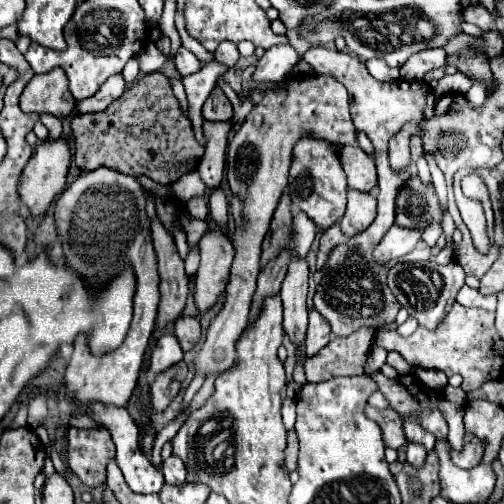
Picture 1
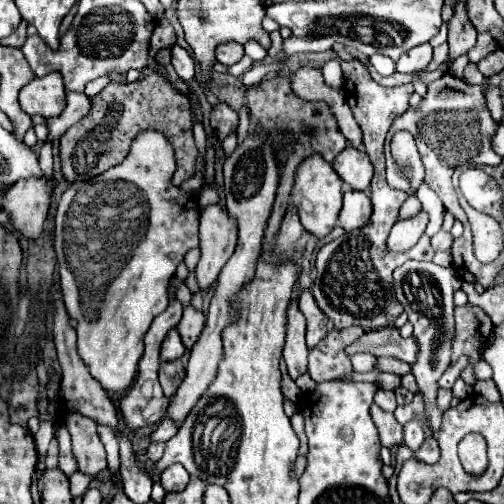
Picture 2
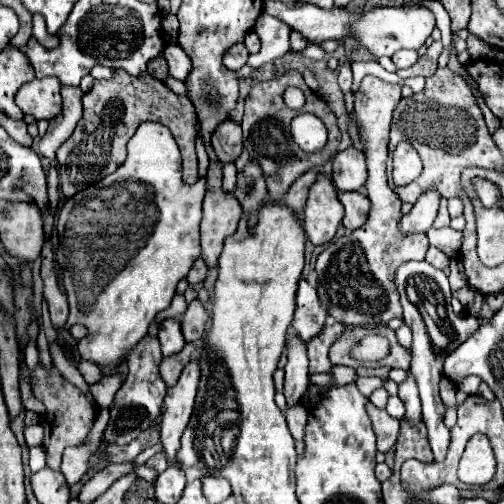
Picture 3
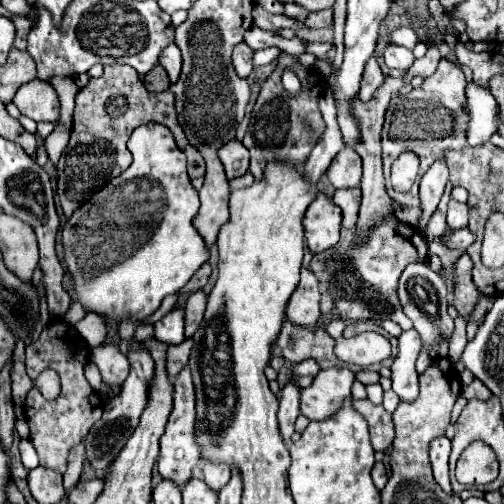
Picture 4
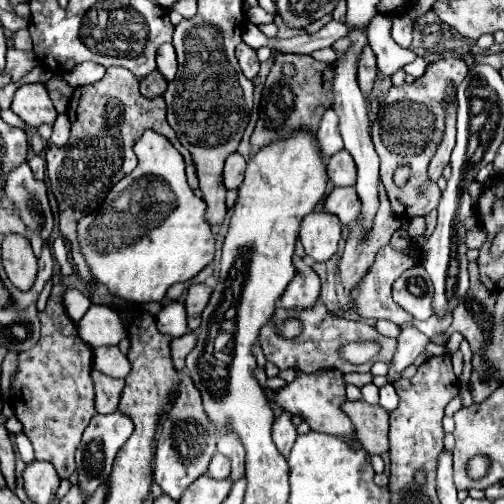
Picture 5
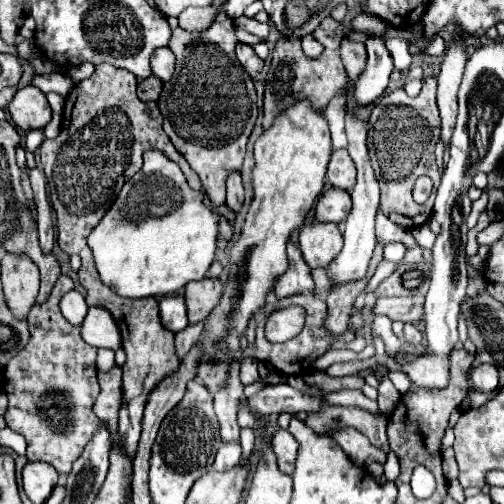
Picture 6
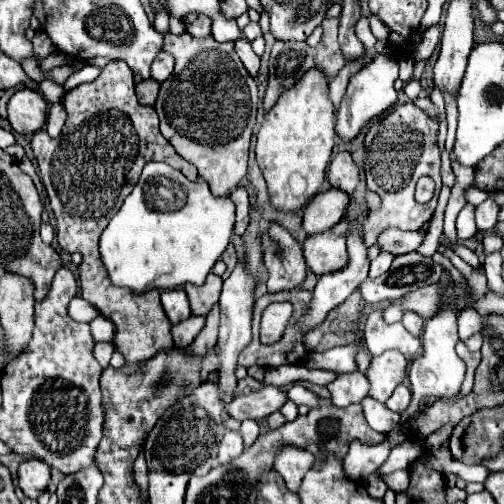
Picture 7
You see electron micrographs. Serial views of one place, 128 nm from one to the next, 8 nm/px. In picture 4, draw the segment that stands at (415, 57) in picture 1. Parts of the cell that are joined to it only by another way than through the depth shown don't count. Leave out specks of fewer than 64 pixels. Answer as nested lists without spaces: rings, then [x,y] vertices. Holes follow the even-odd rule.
[[[386,44],[384,50],[384,62],[388,68],[398,68],[398,70],[408,70],[414,62],[414,54],[408,48],[396,46],[396,44]]]

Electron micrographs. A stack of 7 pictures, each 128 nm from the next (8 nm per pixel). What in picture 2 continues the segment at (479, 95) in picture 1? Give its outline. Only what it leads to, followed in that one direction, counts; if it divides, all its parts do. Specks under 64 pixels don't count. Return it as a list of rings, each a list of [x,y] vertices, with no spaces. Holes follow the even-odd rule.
[[[469,62],[464,70],[464,81],[470,85],[481,84],[483,75],[477,70],[476,64]]]

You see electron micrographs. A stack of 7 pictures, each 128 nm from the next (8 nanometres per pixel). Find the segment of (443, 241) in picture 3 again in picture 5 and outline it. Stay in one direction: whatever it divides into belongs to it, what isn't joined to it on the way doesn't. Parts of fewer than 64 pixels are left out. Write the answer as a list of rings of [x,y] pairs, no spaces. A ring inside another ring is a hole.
[[[472,228],[472,230],[468,230],[468,236],[466,236],[468,248],[482,248],[484,242],[486,242],[486,230],[484,228]]]

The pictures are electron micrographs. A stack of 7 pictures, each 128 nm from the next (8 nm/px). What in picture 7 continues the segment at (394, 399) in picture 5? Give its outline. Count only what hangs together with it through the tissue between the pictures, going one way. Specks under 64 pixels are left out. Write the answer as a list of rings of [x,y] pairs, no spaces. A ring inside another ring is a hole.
[[[400,298],[398,300],[394,300],[392,304],[390,304],[390,308],[386,308],[384,310],[384,318],[388,320],[388,322],[398,322],[398,320],[402,320],[402,304],[400,304]],[[386,352],[384,356],[378,356],[372,360],[370,368],[366,370],[366,378],[370,382],[368,396],[386,402],[394,388],[404,382],[408,370],[408,360],[400,352]]]

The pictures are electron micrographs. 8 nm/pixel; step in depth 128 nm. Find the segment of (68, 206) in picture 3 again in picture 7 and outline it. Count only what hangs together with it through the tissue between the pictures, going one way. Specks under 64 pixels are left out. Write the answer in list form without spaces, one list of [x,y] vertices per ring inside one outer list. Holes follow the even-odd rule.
[[[148,162],[142,176],[130,196],[124,200],[120,212],[110,220],[100,236],[100,254],[110,280],[116,286],[126,286],[136,292],[146,292],[150,288],[170,290],[180,288],[186,282],[202,286],[214,262],[222,256],[230,242],[234,228],[234,202],[230,196],[212,196],[204,180],[190,182],[182,172],[174,170],[164,162]]]

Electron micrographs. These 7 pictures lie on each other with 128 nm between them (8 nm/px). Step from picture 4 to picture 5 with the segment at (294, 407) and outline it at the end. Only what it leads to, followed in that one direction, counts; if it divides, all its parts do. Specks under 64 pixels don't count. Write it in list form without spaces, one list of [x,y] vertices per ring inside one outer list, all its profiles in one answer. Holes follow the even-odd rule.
[[[282,412],[282,416],[276,418],[276,422],[272,426],[272,440],[274,440],[274,444],[282,456],[290,454],[294,440],[296,440],[296,428],[290,422],[290,414]]]

